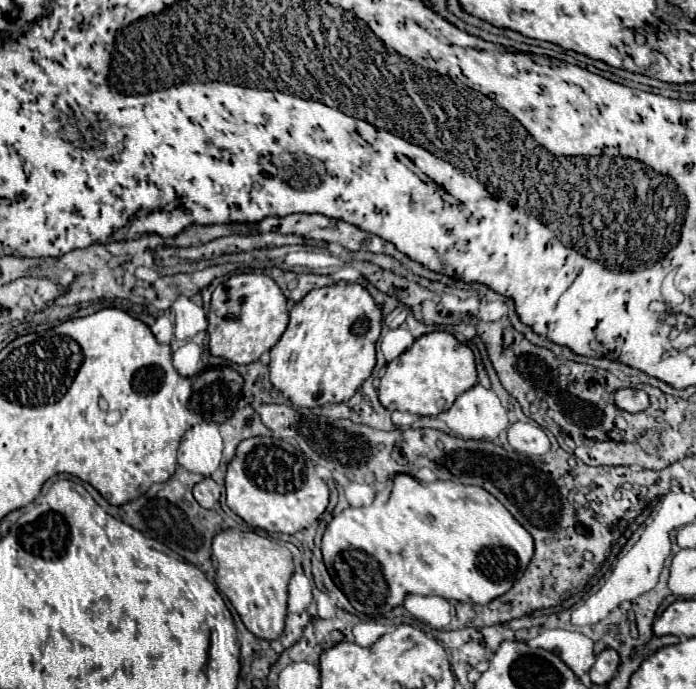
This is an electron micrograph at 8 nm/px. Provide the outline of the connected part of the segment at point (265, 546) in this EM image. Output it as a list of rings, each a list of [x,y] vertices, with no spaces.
[[[220,531],[212,543],[212,555],[218,561],[216,587],[224,593],[246,629],[260,639],[278,639],[286,621],[286,599],[288,599],[288,581],[294,573],[292,553],[268,537],[262,537],[254,531]]]

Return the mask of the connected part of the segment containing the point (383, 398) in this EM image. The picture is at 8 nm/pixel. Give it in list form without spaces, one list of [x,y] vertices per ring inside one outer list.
[[[434,331],[434,333],[426,333],[420,339],[416,339],[414,345],[406,353],[402,353],[400,357],[388,363],[386,375],[380,379],[378,395],[380,395],[380,403],[390,411],[398,409],[398,411],[414,413],[414,415],[436,417],[442,411],[450,409],[454,405],[454,399],[462,395],[462,391],[468,391],[470,387],[474,387],[476,383],[478,383],[478,373],[476,373],[476,361],[474,361],[472,349],[466,343],[460,343],[452,333]]]

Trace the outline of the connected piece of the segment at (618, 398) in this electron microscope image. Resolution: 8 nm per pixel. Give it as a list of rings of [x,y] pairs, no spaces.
[[[618,389],[614,393],[614,405],[618,409],[624,409],[628,413],[640,413],[644,411],[650,403],[648,403],[648,395],[642,389]]]

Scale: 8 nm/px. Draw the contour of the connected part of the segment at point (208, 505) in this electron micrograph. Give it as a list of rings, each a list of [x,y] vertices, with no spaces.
[[[208,477],[204,481],[200,481],[196,487],[194,487],[194,497],[200,505],[206,509],[214,509],[214,503],[218,503],[220,499],[220,489],[218,485]]]

